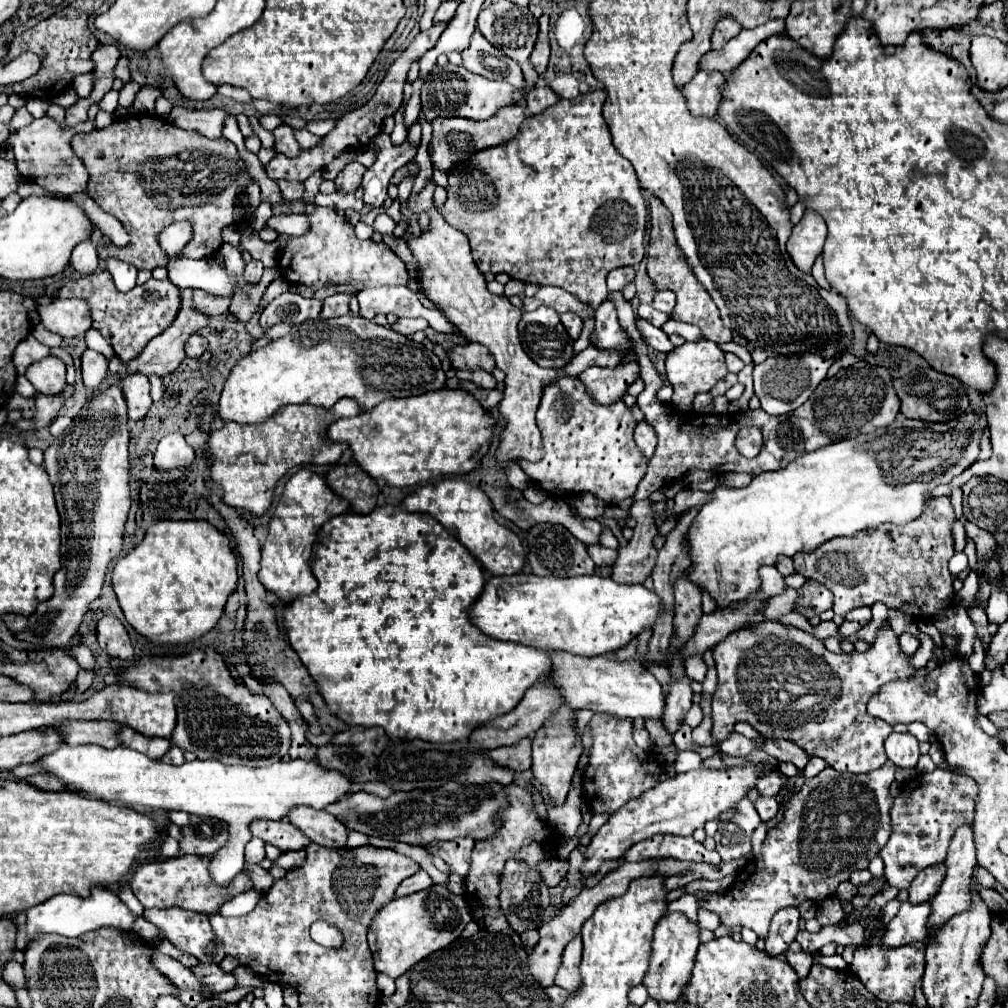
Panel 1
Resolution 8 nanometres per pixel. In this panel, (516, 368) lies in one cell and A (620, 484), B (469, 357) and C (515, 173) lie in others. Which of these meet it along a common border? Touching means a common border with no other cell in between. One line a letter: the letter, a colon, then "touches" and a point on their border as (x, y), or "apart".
A: touches (538, 425)
B: touches (486, 348)
C: touches (466, 238)

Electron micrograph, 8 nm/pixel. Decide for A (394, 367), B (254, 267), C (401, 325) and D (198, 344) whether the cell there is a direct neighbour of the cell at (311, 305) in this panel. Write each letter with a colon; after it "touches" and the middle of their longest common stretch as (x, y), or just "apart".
A: touches (305, 321)
B: apart
C: apart
D: apart

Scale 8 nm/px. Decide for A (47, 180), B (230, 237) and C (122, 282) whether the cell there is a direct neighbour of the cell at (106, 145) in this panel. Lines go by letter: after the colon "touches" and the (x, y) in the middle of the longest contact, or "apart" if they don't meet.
A: touches (81, 158)
B: touches (223, 228)
C: touches (122, 260)

